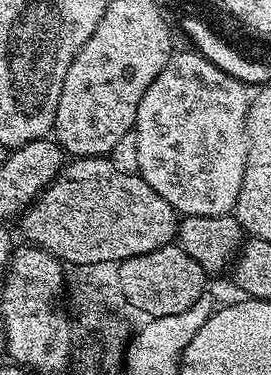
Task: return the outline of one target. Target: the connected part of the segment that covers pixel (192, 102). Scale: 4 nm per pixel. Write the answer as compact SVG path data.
M198 51L180 52L171 54L168 65L164 65L164 69L160 73L160 77L156 77L156 81L152 81L152 85L148 85L148 93L144 93L144 101L140 101L140 109L136 113L136 121L134 122L134 132L136 133L136 149L140 156L140 169L138 174L142 176L144 181L148 181L148 185L152 185L152 189L156 189L156 193L160 193L160 197L164 197L164 201L168 201L173 205L175 211L182 215L229 215L233 212L236 205L236 197L240 197L240 185L244 181L244 169L248 161L248 133L246 132L246 118L248 117L248 109L250 108L251 92L245 83L241 83L236 77L229 76L228 73L222 72Z

